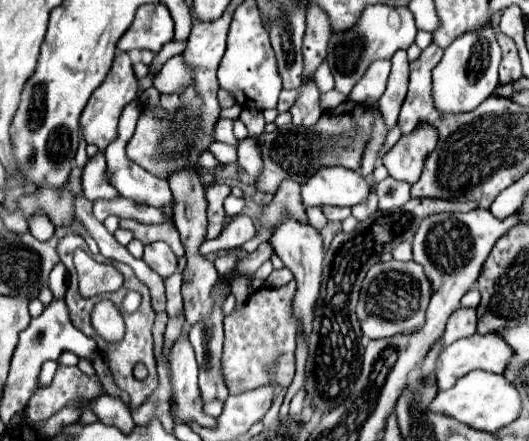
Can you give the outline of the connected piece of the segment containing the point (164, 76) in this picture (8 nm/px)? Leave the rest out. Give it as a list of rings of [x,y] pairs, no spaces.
[[[179,54],[179,56],[173,56],[171,60],[165,62],[165,66],[161,68],[161,72],[155,76],[153,86],[161,94],[169,94],[169,92],[185,88],[189,82],[191,82],[191,76],[189,76],[189,72],[185,68],[183,56]]]

